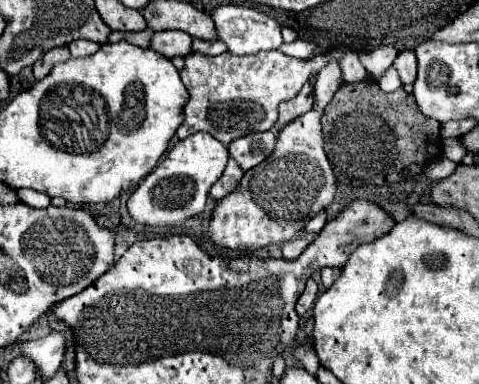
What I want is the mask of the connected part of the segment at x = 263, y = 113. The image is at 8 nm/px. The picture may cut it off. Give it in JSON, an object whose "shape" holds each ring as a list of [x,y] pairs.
{"shape":[[[279,50],[257,52],[249,56],[235,56],[231,52],[223,52],[219,56],[185,56],[181,80],[189,90],[189,102],[185,104],[185,122],[177,130],[179,140],[195,132],[209,132],[227,146],[239,136],[271,130],[277,122],[279,102],[295,98],[309,76],[327,66],[329,60],[329,54],[317,54],[311,60],[299,60],[289,58]]]}

